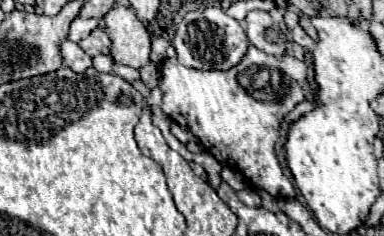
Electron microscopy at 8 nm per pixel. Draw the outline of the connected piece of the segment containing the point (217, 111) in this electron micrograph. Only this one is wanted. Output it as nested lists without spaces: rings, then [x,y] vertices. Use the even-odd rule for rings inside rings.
[[[249,46],[245,58],[233,66],[231,70],[195,70],[177,62],[177,58],[167,58],[161,62],[161,92],[163,92],[163,112],[171,116],[177,124],[187,126],[195,138],[199,138],[201,146],[213,154],[223,166],[239,170],[253,182],[255,188],[267,190],[275,198],[293,198],[295,188],[285,178],[277,156],[275,142],[279,138],[279,122],[281,118],[293,110],[295,104],[311,98],[305,64],[293,56],[269,56]]]

